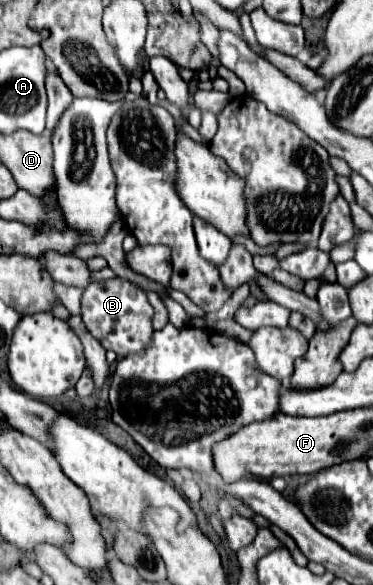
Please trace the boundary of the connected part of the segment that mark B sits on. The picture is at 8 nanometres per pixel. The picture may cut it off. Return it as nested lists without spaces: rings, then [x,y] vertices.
[[[111,278],[91,282],[81,298],[81,316],[83,324],[101,342],[101,346],[105,350],[113,350],[119,358],[149,348],[149,342],[153,340],[153,306],[149,304],[145,290],[129,280]]]

